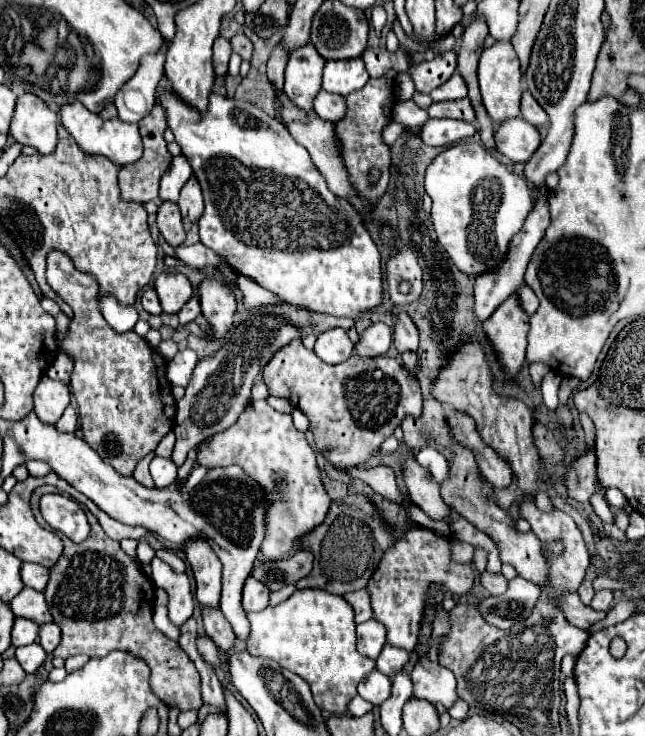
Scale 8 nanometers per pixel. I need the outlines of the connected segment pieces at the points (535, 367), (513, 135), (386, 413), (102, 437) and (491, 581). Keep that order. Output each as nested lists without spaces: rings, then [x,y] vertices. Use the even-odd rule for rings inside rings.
[[[531,363],[529,371],[531,371],[531,379],[533,379],[535,389],[539,389],[539,387],[541,387],[543,377],[549,373],[549,367],[547,367],[547,365],[543,365],[543,363]]]
[[[509,119],[495,131],[495,143],[501,155],[513,163],[527,163],[541,145],[541,135],[535,125],[525,119]]]
[[[293,339],[271,357],[261,373],[271,395],[287,399],[309,417],[317,449],[341,469],[367,463],[379,451],[379,445],[401,425],[405,415],[423,413],[417,379],[389,357],[361,359],[353,353],[339,365],[327,365],[313,351],[305,349],[301,341]]]
[[[49,253],[47,281],[73,309],[63,349],[65,353],[75,355],[71,389],[79,409],[83,439],[115,471],[133,475],[137,461],[151,453],[173,427],[175,399],[165,375],[165,361],[135,331],[111,331],[97,305],[97,281],[91,275],[77,271],[65,253]]]
[[[481,573],[481,583],[487,591],[491,593],[503,593],[505,591],[505,577],[503,575],[493,575],[493,573]]]

